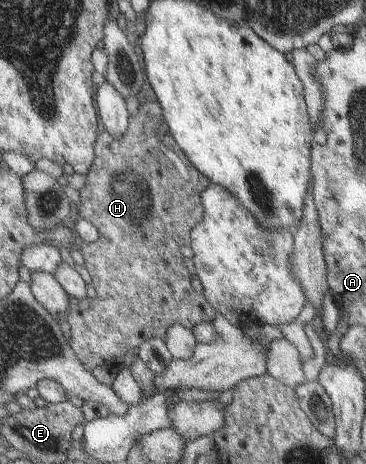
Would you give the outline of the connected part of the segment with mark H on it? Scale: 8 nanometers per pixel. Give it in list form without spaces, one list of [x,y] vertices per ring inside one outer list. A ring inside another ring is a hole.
[[[140,104],[136,110],[135,115],[130,116],[131,127],[120,135],[117,139],[111,137],[106,131],[98,133],[98,156],[94,152],[94,160],[90,165],[90,170],[86,174],[86,181],[83,188],[78,190],[79,201],[77,201],[77,210],[80,219],[92,224],[98,233],[98,238],[92,242],[82,242],[77,245],[77,249],[81,253],[84,264],[90,278],[91,285],[95,291],[95,296],[84,298],[74,298],[68,296],[67,309],[65,310],[65,318],[68,323],[69,345],[73,352],[77,355],[78,360],[90,371],[95,366],[107,368],[111,373],[122,374],[115,368],[112,360],[116,357],[122,357],[124,367],[124,374],[130,374],[129,366],[132,364],[132,352],[138,349],[139,346],[148,339],[162,339],[165,338],[165,332],[172,323],[179,323],[180,325],[192,329],[195,323],[210,322],[215,317],[215,310],[209,305],[209,302],[204,298],[202,292],[196,292],[190,284],[191,268],[184,260],[179,252],[181,246],[190,247],[190,231],[198,223],[202,221],[204,214],[204,207],[201,203],[201,193],[209,184],[209,180],[202,176],[192,165],[191,162],[183,155],[183,152],[178,150],[178,145],[169,133],[169,128],[163,120],[161,110],[158,104]]]

